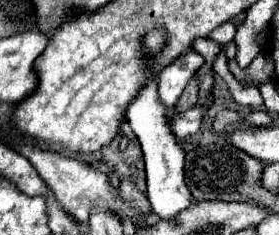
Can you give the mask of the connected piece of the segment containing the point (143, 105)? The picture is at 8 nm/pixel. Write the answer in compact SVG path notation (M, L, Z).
M149 77L145 87L137 93L137 99L129 103L125 119L133 133L137 135L143 155L145 155L145 169L147 169L147 197L151 201L151 209L159 219L173 219L179 211L191 205L191 191L183 179L183 165L185 165L185 151L177 139L173 139L173 131L169 131L169 111L165 111L161 99L157 99L157 79Z

